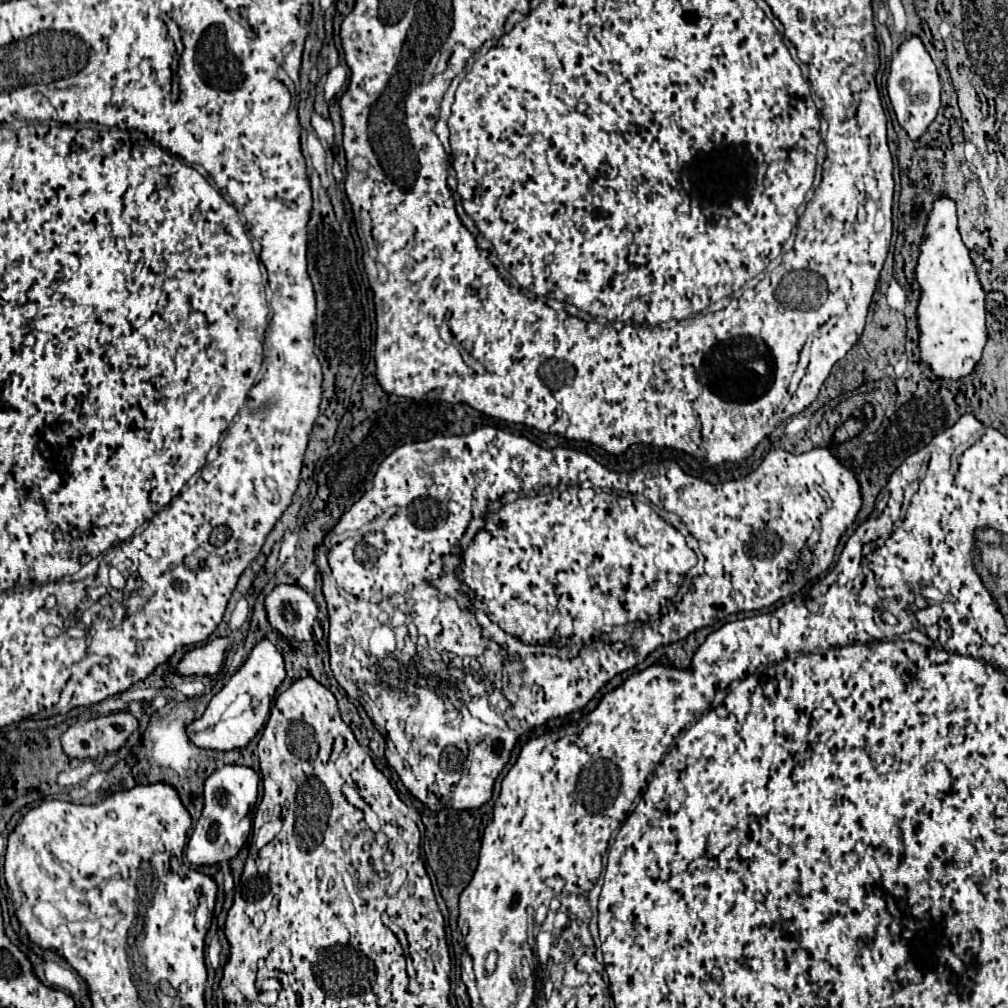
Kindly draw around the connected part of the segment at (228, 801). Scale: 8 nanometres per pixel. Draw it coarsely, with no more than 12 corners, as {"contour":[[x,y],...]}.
{"contour":[[225,765],[205,781],[187,843],[195,867],[231,861],[245,845],[259,777]]}

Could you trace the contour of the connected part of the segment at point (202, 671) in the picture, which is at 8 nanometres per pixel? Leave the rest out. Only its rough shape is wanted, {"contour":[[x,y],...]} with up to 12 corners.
{"contour":[[217,637],[185,653],[181,675],[213,675],[219,671],[229,637]]}

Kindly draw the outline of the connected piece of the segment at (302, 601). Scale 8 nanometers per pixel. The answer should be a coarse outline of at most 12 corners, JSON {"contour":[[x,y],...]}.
{"contour":[[277,585],[267,619],[291,641],[311,641],[317,603],[297,585]]}

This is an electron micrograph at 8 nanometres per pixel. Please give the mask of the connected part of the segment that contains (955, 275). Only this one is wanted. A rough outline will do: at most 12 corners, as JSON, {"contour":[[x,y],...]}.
{"contour":[[951,197],[927,217],[915,279],[921,361],[981,361],[985,291]]}

